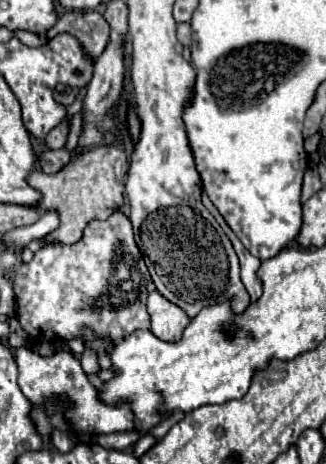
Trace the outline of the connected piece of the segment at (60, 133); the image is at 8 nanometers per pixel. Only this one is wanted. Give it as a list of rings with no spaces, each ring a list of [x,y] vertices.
[[[64,119],[60,125],[56,125],[48,137],[46,137],[46,147],[48,149],[62,149],[68,137],[68,119]]]

